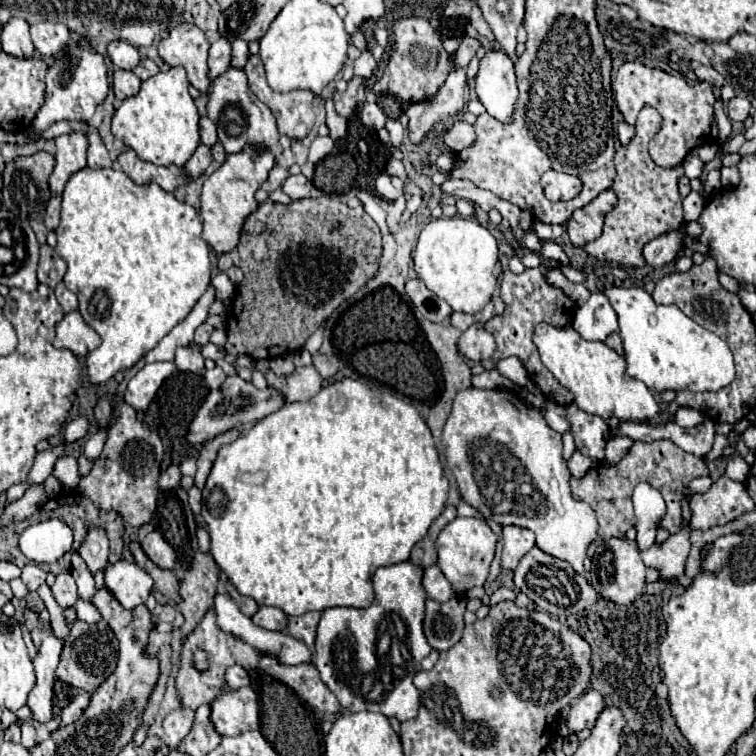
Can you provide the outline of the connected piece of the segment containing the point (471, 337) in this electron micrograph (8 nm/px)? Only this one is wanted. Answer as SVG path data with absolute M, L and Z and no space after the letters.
M473 324L459 336L457 350L473 362L485 362L495 352L495 338L481 324Z

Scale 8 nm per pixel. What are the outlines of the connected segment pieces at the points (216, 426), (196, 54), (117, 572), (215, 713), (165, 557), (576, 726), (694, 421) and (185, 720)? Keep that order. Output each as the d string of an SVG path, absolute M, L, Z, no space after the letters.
M231 376L223 382L221 388L217 390L211 390L209 396L205 398L205 402L201 404L201 408L197 410L193 422L189 424L189 432L187 432L187 442L191 446L203 446L205 442L213 440L215 436L231 430L231 428L237 428L237 426L243 426L243 424L249 424L249 422L257 422L261 418L265 418L267 414L271 414L273 410L279 410L283 406L283 398L281 394L277 394L277 390L273 388L267 388L267 390L257 390L253 384L241 380L239 376Z
M179 24L159 42L159 56L169 66L183 66L187 70L187 80L201 94L207 94L211 86L207 76L207 52L209 42L195 24Z
M119 560L105 568L105 588L123 608L133 610L135 606L145 604L147 596L151 594L153 580L135 562Z
M253 688L229 690L211 702L211 722L221 736L237 736L259 728L259 702Z
M158 529L151 530L149 534L141 536L141 546L145 550L145 554L161 568L173 568L175 564L175 550L169 546L163 534Z
M589 688L571 706L565 724L567 724L567 728L571 732L581 732L583 728L593 728L597 716L603 712L603 708L605 708L605 704L603 704L601 694L597 690L593 690L593 688Z
M679 408L675 414L675 424L685 426L685 428L699 426L699 424L703 424L703 420L705 420L703 414L699 410L693 410L693 408Z
M179 708L179 710L173 710L171 714L165 716L163 742L169 748L177 748L179 742L189 734L189 730L193 726L193 716L195 716L195 712L191 708Z

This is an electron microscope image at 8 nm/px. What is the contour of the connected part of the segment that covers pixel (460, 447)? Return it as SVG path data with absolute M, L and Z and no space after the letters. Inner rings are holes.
M467 388L453 402L441 444L467 504L499 526L515 524L533 530L541 550L567 560L577 574L583 574L583 560L597 532L597 518L591 506L573 500L561 434L545 422L537 408L505 390ZM527 482L531 490L523 488Z

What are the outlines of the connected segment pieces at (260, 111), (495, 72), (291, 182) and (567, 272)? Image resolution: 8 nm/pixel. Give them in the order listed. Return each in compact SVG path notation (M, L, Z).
M229 68L225 74L221 74L221 78L217 78L217 82L213 82L211 92L209 92L207 112L209 112L207 116L219 126L217 128L219 142L229 154L241 152L247 146L255 146L259 150L271 150L279 142L277 122L271 110L253 92L249 92L243 70Z
M503 50L485 52L475 76L475 90L481 104L493 118L509 122L517 102L517 84L513 62Z
M297 174L297 176L289 176L281 190L291 198L291 200L301 200L301 198L309 198L311 196L311 180L307 180L303 174Z
M560 262L557 263L557 267L562 271L566 278L572 282L583 284L586 280L586 277L582 271L569 266L564 266Z

